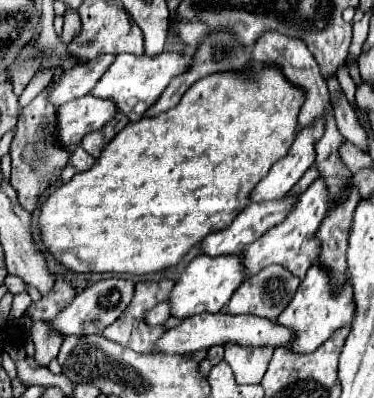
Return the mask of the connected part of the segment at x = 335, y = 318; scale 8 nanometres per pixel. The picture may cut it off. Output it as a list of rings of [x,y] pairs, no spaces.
[[[315,263],[309,271],[307,277],[301,281],[293,301],[287,305],[287,309],[277,317],[277,323],[295,329],[297,337],[291,341],[291,349],[297,353],[311,353],[315,351],[333,331],[351,325],[353,321],[353,291],[349,291],[349,277],[341,287],[333,287],[333,277]]]

